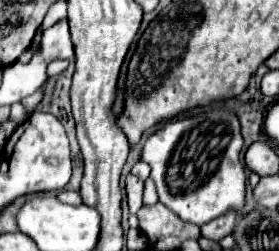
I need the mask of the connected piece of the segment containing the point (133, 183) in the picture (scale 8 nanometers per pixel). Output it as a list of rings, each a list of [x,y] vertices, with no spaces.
[[[132,174],[126,176],[126,196],[128,196],[128,207],[130,214],[136,214],[142,206],[142,188],[144,182]]]

